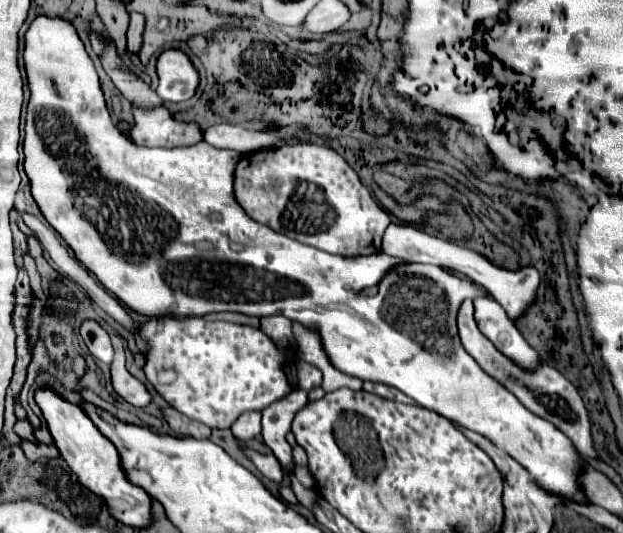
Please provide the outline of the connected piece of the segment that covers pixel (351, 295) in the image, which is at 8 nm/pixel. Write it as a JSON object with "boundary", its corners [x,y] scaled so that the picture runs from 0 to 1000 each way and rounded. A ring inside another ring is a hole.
{"boundary":[[[61,30],[45,60],[42,60],[42,90],[39,90],[39,124],[42,124],[42,139],[45,139],[45,161],[48,161],[48,191],[45,191],[45,218],[42,218],[42,263],[39,263],[39,323],[48,334],[48,349],[51,349],[51,368],[64,390],[64,398],[71,402],[71,409],[77,413],[77,420],[106,450],[106,458],[112,458],[112,465],[119,469],[122,484],[157,522],[157,529],[177,544],[180,552],[186,552],[189,559],[196,559],[196,567],[231,589],[231,593],[331,593],[337,585],[385,585],[395,593],[440,593],[440,589],[453,589],[469,604],[478,604],[491,615],[504,615],[514,634],[517,634],[517,653],[530,675],[530,683],[559,702],[559,705],[571,705],[578,713],[597,713],[597,717],[613,717],[623,720],[629,728],[639,728],[642,735],[648,735],[652,743],[658,743],[668,758],[719,784],[729,792],[738,792],[738,799],[770,811],[777,814],[787,829],[793,829],[796,837],[803,837],[809,848],[822,852],[822,859],[831,859],[835,871],[844,874],[844,882],[851,882],[851,889],[860,897],[860,904],[880,919],[883,927],[899,927],[905,934],[925,934],[925,942],[941,938],[937,923],[928,912],[928,893],[934,882],[934,856],[925,848],[925,841],[915,833],[915,826],[892,807],[892,799],[886,799],[883,792],[876,792],[873,784],[860,784],[851,769],[844,769],[815,732],[809,732],[809,724],[803,724],[803,717],[796,717],[793,709],[783,709],[783,702],[777,702],[777,694],[770,694],[770,687],[764,687],[761,672],[745,660],[738,634],[735,634],[735,619],[732,619],[732,585],[738,578],[738,567],[745,559],[761,559],[761,555],[780,555],[780,544],[770,540],[767,533],[748,525],[748,522],[732,522],[722,518],[719,510],[713,510],[703,499],[687,499],[687,495],[658,495],[655,488],[642,488],[632,480],[623,480],[616,473],[604,473],[594,480],[568,480],[568,484],[555,484],[555,480],[533,480],[523,477],[510,465],[482,458],[456,439],[440,435],[437,428],[417,424],[414,417],[408,417],[404,409],[398,409],[398,402],[392,402],[392,394],[385,394],[382,379],[372,371],[372,311],[379,311],[379,296],[385,296],[385,289],[372,285],[372,281],[353,281],[343,274],[334,274],[331,266],[318,266],[311,274],[292,274],[292,278],[231,278],[215,270],[209,259],[202,259],[180,229],[170,191],[167,191],[167,176],[161,169],[161,154],[157,154],[157,139],[151,131],[151,120],[144,113],[144,105],[135,94],[135,83],[128,79],[119,49],[100,34],[77,34],[77,30]],[[607,529],[607,552],[604,555],[578,555],[578,548],[591,537],[604,537]]]}

